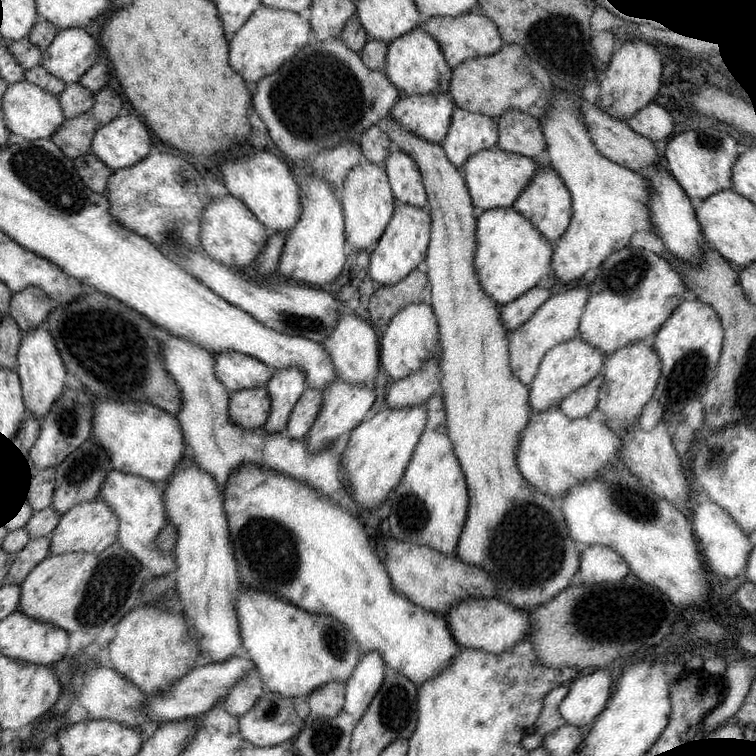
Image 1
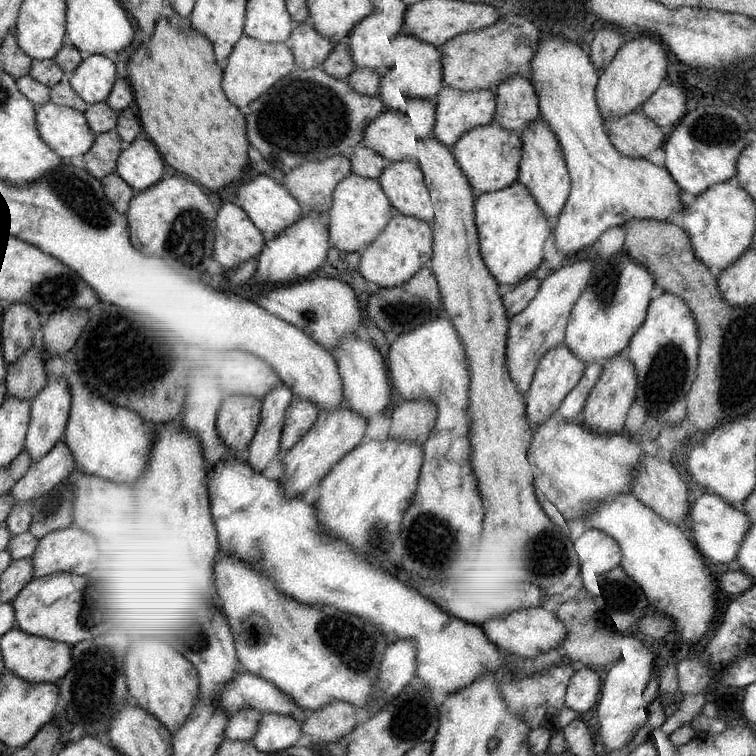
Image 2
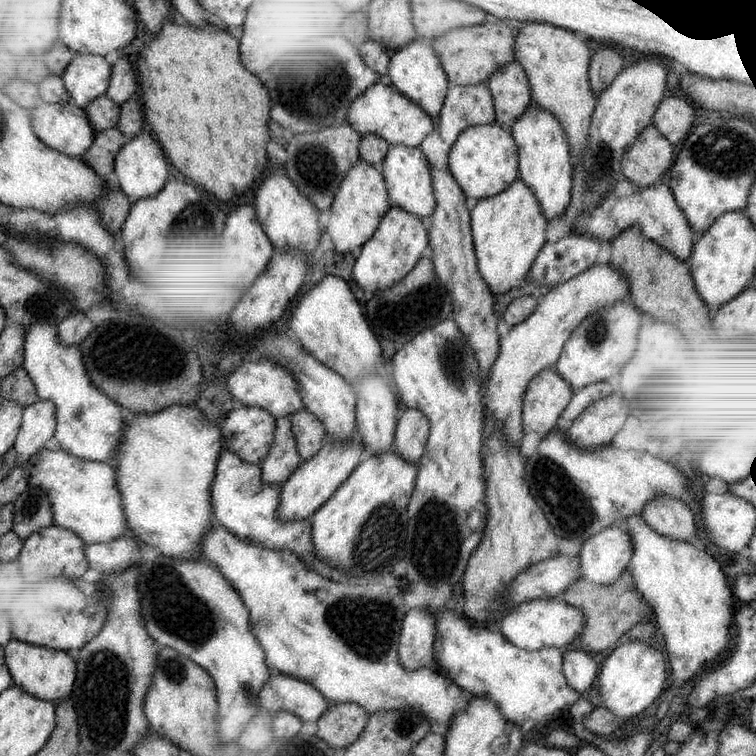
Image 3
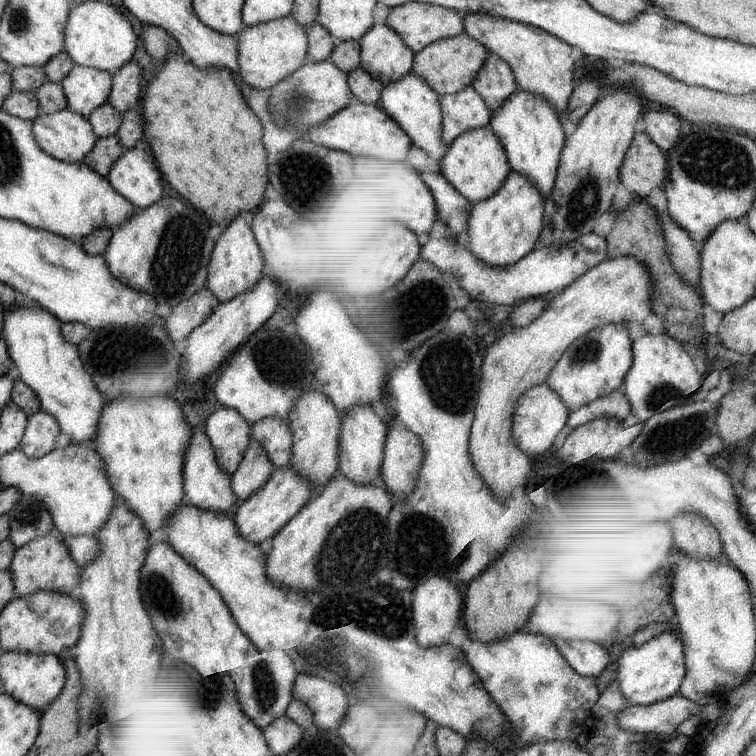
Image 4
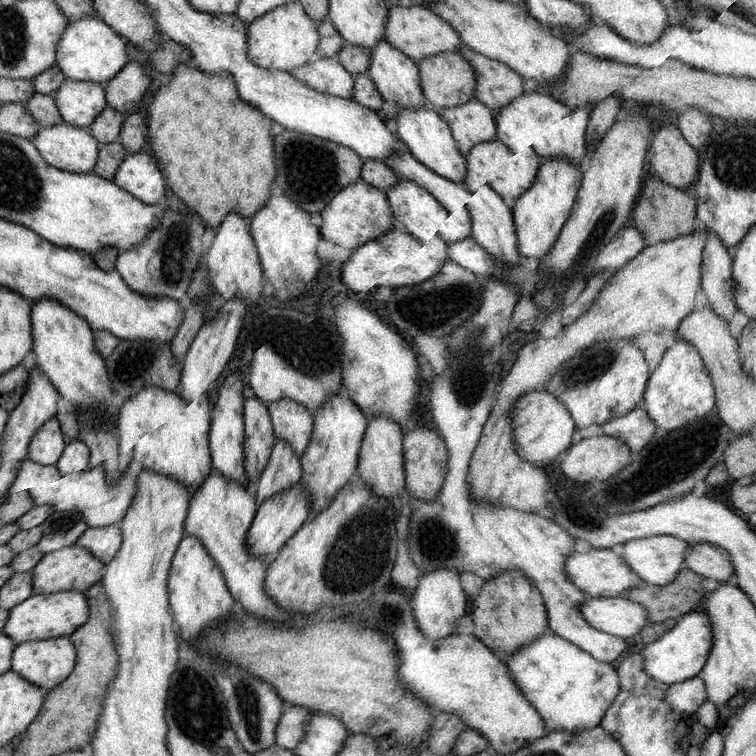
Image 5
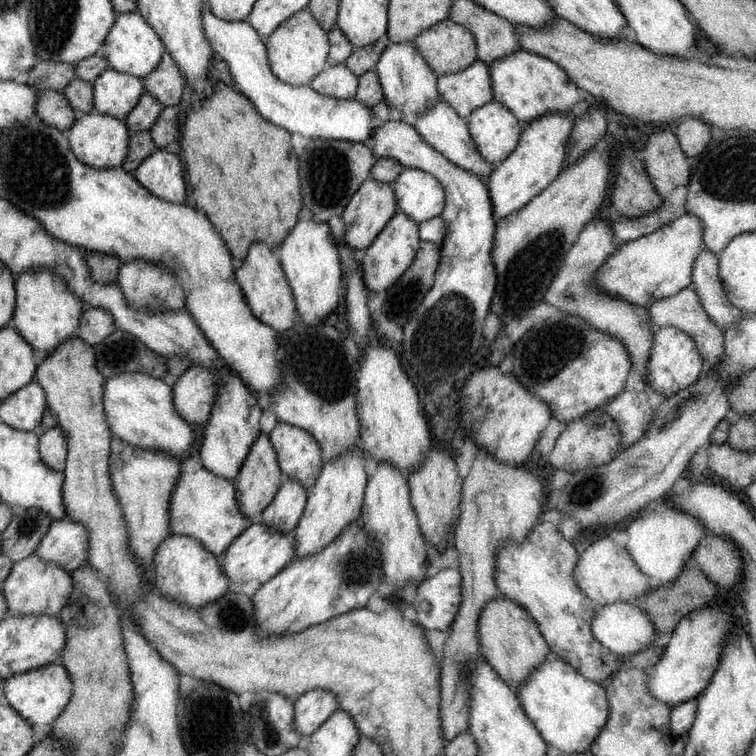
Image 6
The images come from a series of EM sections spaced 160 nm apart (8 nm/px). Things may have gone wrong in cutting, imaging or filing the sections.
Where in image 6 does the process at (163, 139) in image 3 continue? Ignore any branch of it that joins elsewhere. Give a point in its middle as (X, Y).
(243, 173)

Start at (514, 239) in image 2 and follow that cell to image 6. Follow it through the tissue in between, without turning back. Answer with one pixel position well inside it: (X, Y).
(538, 164)

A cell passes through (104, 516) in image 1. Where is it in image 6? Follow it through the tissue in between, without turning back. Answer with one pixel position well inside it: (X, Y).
(32, 586)

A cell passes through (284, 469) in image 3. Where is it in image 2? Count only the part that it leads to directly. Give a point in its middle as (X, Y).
(265, 447)

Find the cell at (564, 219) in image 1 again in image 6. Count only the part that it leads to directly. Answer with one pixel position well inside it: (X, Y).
(531, 86)

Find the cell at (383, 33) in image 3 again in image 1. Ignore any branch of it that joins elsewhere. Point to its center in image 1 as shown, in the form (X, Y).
(387, 12)

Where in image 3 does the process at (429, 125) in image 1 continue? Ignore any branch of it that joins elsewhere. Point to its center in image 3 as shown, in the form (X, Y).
(385, 110)

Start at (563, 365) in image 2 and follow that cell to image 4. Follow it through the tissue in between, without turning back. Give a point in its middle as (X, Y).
(541, 415)

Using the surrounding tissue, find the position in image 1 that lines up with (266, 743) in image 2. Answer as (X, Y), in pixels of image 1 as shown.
(269, 732)

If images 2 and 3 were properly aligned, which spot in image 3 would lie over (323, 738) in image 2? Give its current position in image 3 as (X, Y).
(327, 728)

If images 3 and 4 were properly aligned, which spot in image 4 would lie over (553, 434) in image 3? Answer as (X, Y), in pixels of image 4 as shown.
(553, 444)

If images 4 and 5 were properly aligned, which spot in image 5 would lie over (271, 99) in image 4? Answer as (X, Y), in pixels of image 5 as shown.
(271, 82)

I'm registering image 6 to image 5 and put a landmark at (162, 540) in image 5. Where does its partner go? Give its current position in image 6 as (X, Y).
(148, 541)

